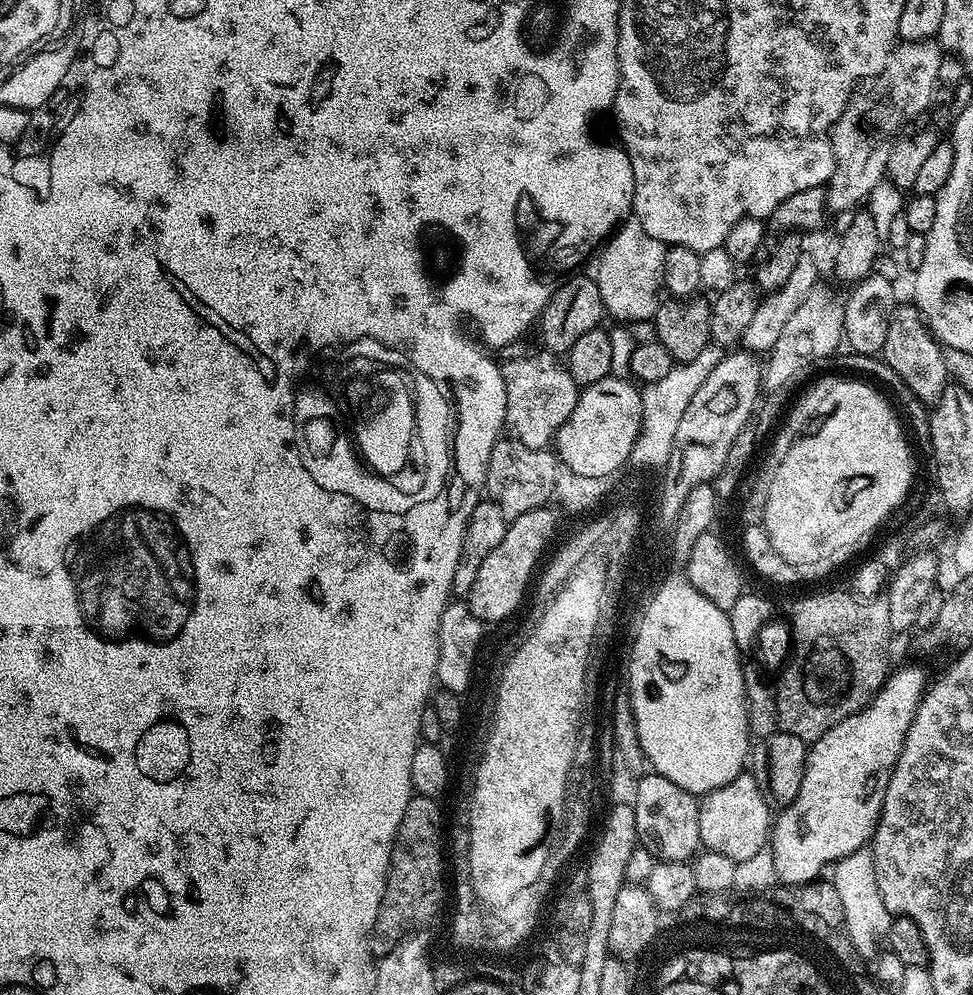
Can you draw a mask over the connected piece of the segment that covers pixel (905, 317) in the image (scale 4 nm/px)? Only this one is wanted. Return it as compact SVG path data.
M901 303L890 318L890 331L886 333L886 346L882 359L888 368L909 388L911 395L921 403L935 406L950 383L944 361L944 348L931 328L928 327L919 307Z

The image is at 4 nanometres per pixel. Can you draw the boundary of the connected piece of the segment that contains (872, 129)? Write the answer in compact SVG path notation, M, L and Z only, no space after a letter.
M935 39L909 40L897 43L892 49L890 58L884 69L877 76L869 76L860 81L852 99L848 101L846 110L832 127L832 153L834 154L834 174L828 179L826 195L828 198L827 211L851 213L859 209L867 201L868 195L885 179L888 171L888 159L892 144L897 140L900 127L907 116L916 116L931 105L932 94L938 88L938 66L942 49Z

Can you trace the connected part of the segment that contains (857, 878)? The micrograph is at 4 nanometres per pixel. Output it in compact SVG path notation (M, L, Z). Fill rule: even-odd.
M865 846L854 854L847 855L833 865L832 871L834 874L830 876L830 880L842 900L845 931L854 944L855 953L863 959L871 959L869 957L875 952L878 940L887 937L889 922L892 919L878 892L871 849Z

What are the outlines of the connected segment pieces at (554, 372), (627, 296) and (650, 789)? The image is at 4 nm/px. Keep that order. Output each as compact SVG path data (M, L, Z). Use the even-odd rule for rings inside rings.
M547 350L541 356L524 356L521 360L512 360L503 365L504 389L506 390L506 418L504 426L511 439L522 442L522 446L547 449L555 441L556 431L570 418L576 405L578 385L570 378L567 363L559 355Z
M635 220L625 221L605 243L594 279L602 295L605 311L622 322L655 319L662 303L665 245L651 238Z
M644 774L636 784L636 800L631 801L636 819L636 838L639 847L646 849L658 862L691 861L701 851L698 814L700 806L691 792L674 786L670 778L655 774Z

